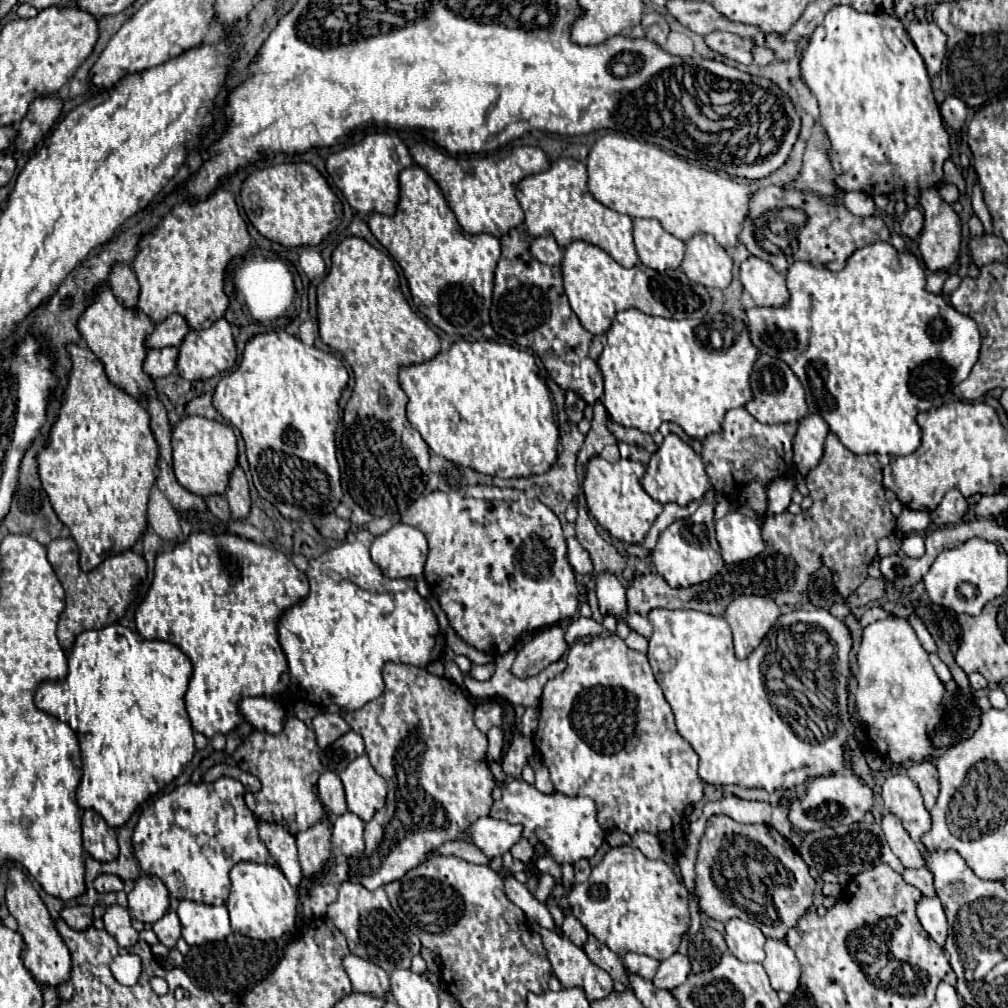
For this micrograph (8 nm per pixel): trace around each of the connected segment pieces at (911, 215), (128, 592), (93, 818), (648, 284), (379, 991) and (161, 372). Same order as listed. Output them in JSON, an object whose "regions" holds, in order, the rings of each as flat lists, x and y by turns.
{"regions":[[[909,209,901,221,901,235,915,239,923,227,923,215,919,209]],[[73,537,53,539,47,545,47,559,53,565,65,589,65,611,61,613,59,625,57,625,57,637,63,649,69,649,73,645,73,639,81,631,101,629,101,627,107,627,109,623,119,621,125,615,127,605,133,599,135,585,139,583,139,579,147,575,145,559,131,549,117,553,117,555,109,555,99,567,95,567,89,573,83,573,79,567,79,549]],[[93,809,83,813,83,849,97,861,113,861,119,851,115,829]],[[573,241,565,247,561,273,563,289,573,313,593,335,603,335,619,309,635,307,647,315,687,319,703,317,711,305,707,289,693,283,681,269,673,269,669,273,657,273,653,269,645,271,641,265,625,269,615,263,613,257,609,257,603,249,585,241]],[[349,953,343,957,343,967,353,983,355,991,363,991,363,993,373,993,373,995,387,995,389,991,389,977,387,973,377,967,375,963]],[[177,347,149,349,145,363,143,363,143,371,151,379,159,379,159,377,167,377,169,373,173,373,175,365,177,365]]]}

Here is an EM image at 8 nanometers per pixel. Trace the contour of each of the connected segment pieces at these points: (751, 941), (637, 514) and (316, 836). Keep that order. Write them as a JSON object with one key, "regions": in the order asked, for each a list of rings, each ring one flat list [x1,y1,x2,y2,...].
{"regions":[[[731,919,725,925,725,943,739,961,761,963,765,959,765,935,759,927,741,919]],[[591,457,585,463,583,493,589,513,611,537,623,543,643,543,643,537,651,529,657,515,663,511,663,505,659,501,653,501,641,487,639,479,643,477,643,473,645,465,629,459,619,459,615,463,609,463,603,457]],[[323,819,321,823,311,825,307,831,297,833,297,851,299,851,299,863,305,877,311,877,313,873,321,871,323,865,329,861,329,839,331,839,331,827]]]}

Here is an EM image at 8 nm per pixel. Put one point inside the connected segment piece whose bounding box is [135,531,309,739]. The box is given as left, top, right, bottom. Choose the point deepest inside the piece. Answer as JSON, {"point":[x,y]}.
{"point":[231,639]}

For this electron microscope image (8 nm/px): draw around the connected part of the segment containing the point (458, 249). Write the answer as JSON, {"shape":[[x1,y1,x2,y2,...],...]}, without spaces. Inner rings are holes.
{"shape":[[411,165,399,173,399,189,401,189,401,195,399,195,395,215,385,217,381,213,371,213,367,221,369,229,377,237,377,241,391,253,391,257,401,265,403,275,407,277,415,307,445,333,467,337,471,335,471,331,489,323,493,275,501,255,499,239,487,233,481,233,481,235,465,233,459,227,453,211,445,203,445,197,439,185,419,165]]}

